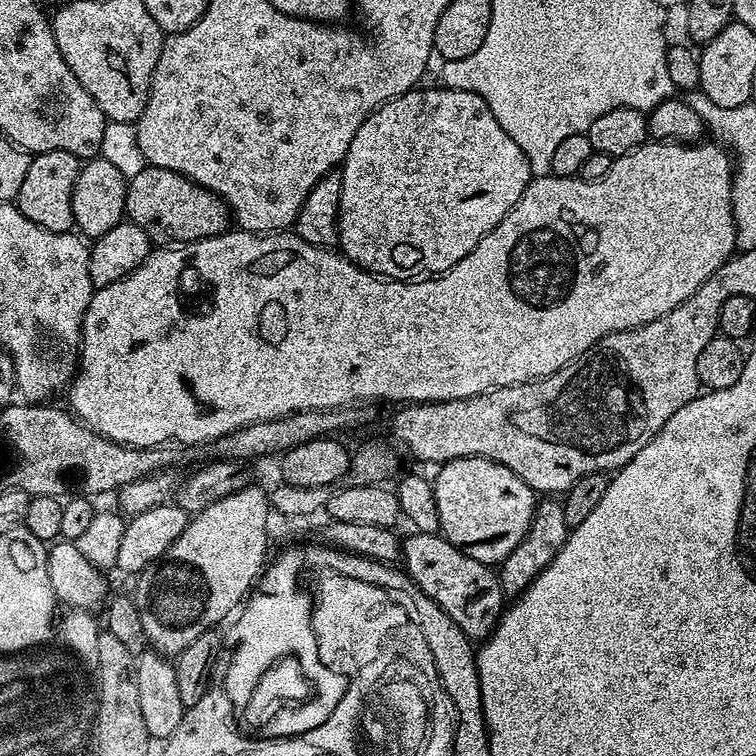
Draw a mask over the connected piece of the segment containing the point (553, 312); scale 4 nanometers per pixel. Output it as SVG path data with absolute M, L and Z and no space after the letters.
M645 142L639 148L633 148L631 152L627 152L626 155L615 157L610 170L606 170L606 174L600 180L582 180L575 176L553 176L551 174L537 176L526 186L522 198L518 198L518 202L506 214L506 218L502 218L502 222L498 222L498 226L494 226L494 230L490 230L490 234L486 234L486 238L482 238L482 242L478 242L478 246L474 246L474 250L470 250L470 254L466 254L466 258L462 258L462 262L458 262L450 271L443 274L436 274L431 278L416 278L411 282L390 280L366 272L364 269L359 268L358 265L353 264L347 256L339 251L314 246L288 230L267 234L229 230L221 236L211 236L205 240L195 240L193 244L157 247L149 252L148 257L126 278L122 278L116 284L93 291L92 301L84 315L82 343L78 349L79 367L77 367L71 384L66 389L66 397L68 396L69 404L67 404L67 407L79 419L83 420L89 428L93 428L99 436L105 436L105 438L114 441L116 444L128 444L132 448L155 448L167 445L169 442L176 446L204 446L207 440L209 442L218 441L222 437L229 436L232 432L236 432L248 424L257 424L263 420L277 420L295 412L327 410L329 408L356 406L361 402L372 402L368 400L404 400L400 402L457 400L458 398L477 396L483 392L491 392L494 388L508 388L512 384L528 384L531 380L552 376L558 369L566 367L571 360L575 360L577 356L581 356L583 352L593 348L604 336L609 336L615 332L625 332L631 328L642 326L646 322L654 322L658 318L662 318L662 314L674 310L686 298L690 298L690 294L694 294L694 290L698 290L698 286L702 286L702 282L706 282L706 278L710 278L710 274L717 272L733 253L737 251L736 223L732 217L733 161L730 159L729 153L719 143L716 143L717 145L700 143L704 142Z

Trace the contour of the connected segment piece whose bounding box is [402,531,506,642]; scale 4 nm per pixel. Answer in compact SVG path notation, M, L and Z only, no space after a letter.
M413 531L402 540L402 564L413 585L435 604L473 641L483 642L504 615L506 597L499 575L489 565L470 558L443 535Z

